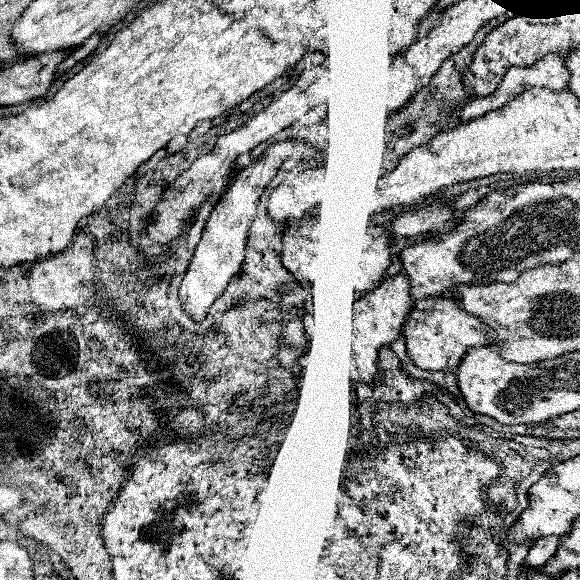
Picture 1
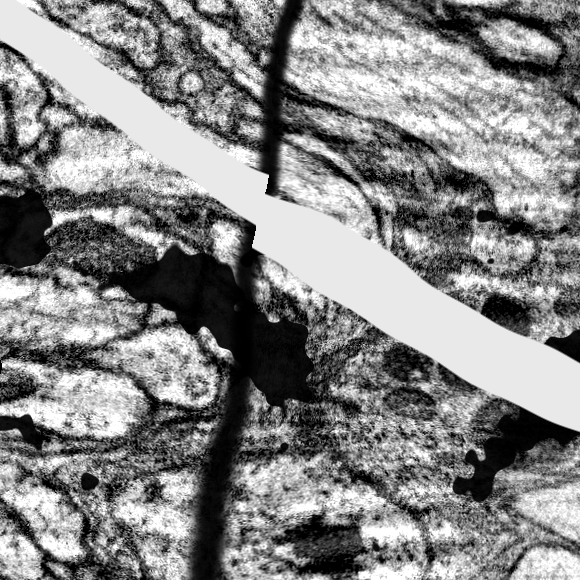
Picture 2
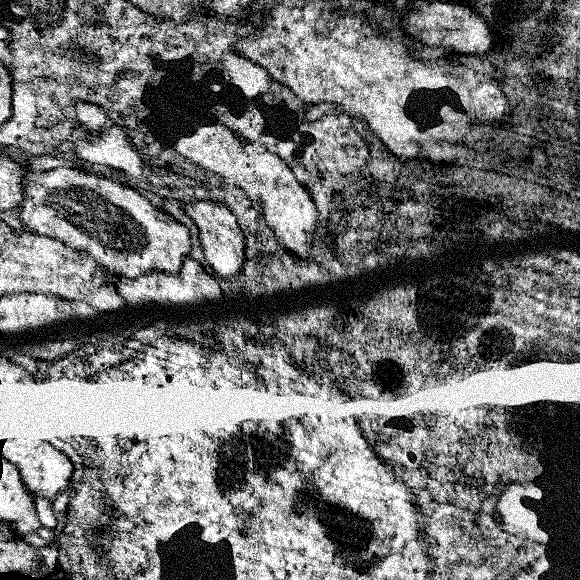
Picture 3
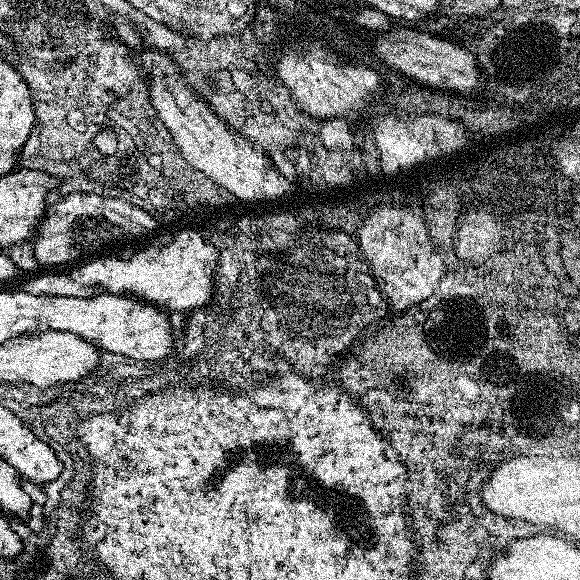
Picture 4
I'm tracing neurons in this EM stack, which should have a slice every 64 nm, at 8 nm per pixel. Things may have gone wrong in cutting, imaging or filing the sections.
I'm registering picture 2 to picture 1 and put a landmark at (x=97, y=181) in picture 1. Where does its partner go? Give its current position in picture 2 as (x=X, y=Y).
(x=467, y=156)

